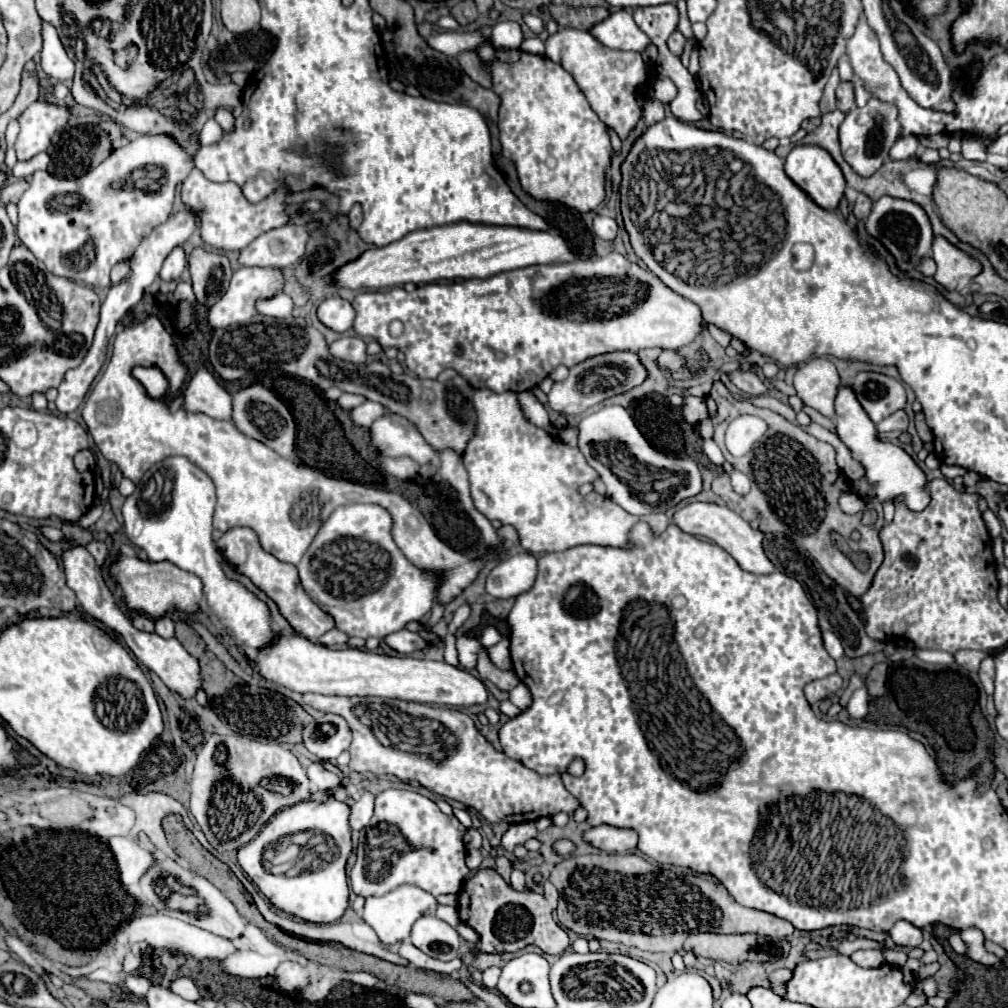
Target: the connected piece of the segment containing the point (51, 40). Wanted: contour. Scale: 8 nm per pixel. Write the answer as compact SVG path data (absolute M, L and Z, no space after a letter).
M42 23L42 37L44 37L44 47L42 47L44 73L60 81L70 81L74 77L74 63L66 55L56 29L50 23Z

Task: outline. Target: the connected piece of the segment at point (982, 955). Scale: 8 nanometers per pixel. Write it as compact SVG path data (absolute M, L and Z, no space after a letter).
M964 929L960 931L962 939L968 943L968 957L982 965L996 965L1000 959L984 949L984 935L980 929Z

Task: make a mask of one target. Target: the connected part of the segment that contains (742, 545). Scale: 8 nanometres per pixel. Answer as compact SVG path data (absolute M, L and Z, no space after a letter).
M690 503L686 507L680 507L674 515L674 523L690 533L690 535L700 535L706 537L710 541L714 541L718 547L722 547L728 555L734 557L734 561L750 573L756 575L770 575L776 571L776 567L772 565L772 561L766 557L764 549L762 549L762 531L752 529L748 521L744 521L738 513L730 511L726 505L714 505L714 503Z

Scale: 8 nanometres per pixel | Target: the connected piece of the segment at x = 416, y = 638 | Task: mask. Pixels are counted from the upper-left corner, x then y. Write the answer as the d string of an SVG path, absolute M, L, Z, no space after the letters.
M408 629L396 631L396 633L388 635L384 641L386 641L394 651L406 653L406 655L410 655L410 653L414 653L414 651L422 651L422 649L428 647L428 641L426 641L424 637L420 637L418 633L408 631Z

